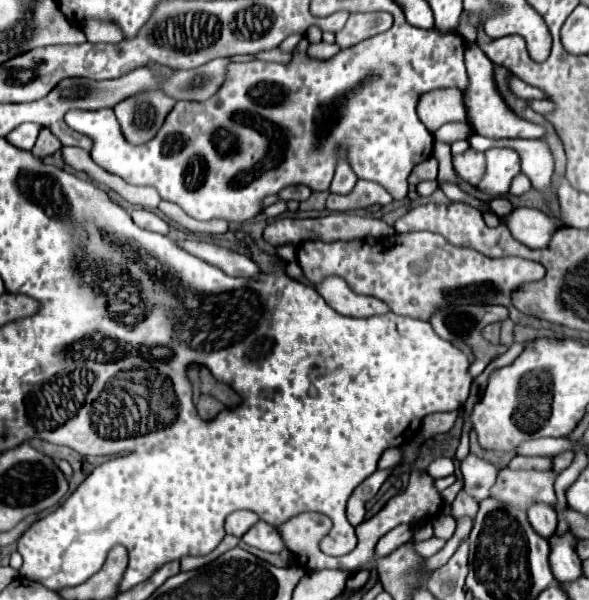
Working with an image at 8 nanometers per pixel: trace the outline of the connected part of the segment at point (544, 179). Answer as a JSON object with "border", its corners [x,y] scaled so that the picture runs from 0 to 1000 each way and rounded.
{"border":[[[801,223],[795,230],[798,243],[812,253],[825,253],[829,247],[873,247],[883,257],[886,267],[886,287],[900,297],[903,310],[920,320],[930,330],[930,343],[937,350],[937,360],[947,370],[947,380],[961,377],[954,367],[951,340],[937,320],[937,290],[941,290],[941,263],[934,253],[934,243],[924,233],[890,233],[890,230],[822,230],[815,223]]]}

